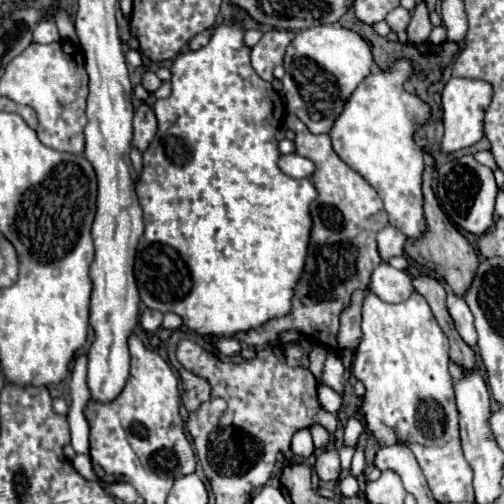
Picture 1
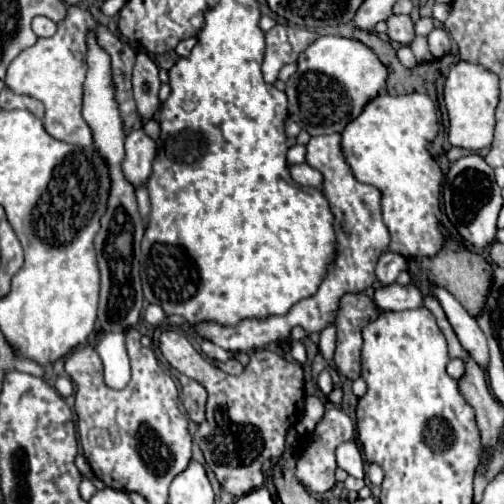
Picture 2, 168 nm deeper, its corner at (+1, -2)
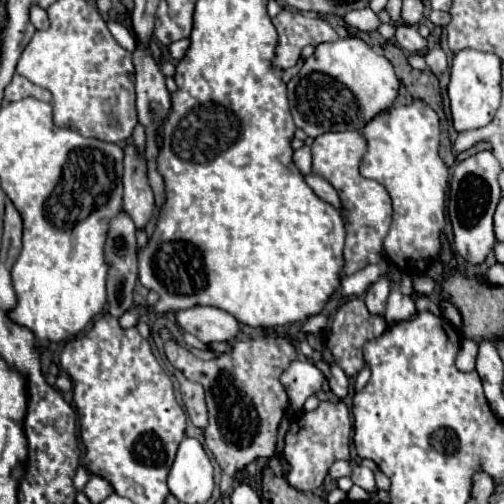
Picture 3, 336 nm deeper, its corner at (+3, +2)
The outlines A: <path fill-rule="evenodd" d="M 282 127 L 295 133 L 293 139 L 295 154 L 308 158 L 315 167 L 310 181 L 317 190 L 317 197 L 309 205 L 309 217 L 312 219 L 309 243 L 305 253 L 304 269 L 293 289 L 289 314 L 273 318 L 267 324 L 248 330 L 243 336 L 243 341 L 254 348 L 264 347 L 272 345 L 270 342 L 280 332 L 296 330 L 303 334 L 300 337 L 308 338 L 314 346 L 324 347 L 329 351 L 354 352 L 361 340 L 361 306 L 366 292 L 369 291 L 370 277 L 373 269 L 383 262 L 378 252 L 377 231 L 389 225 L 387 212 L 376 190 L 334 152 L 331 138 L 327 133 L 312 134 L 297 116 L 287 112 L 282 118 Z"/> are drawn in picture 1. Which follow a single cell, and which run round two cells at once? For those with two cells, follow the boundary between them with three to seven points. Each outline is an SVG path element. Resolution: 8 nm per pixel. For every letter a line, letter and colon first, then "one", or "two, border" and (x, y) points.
A: two, border (365, 293), (358, 290), (340, 315), (336, 340), (338, 350)

